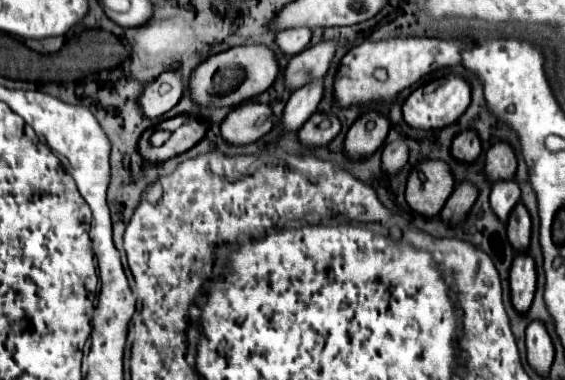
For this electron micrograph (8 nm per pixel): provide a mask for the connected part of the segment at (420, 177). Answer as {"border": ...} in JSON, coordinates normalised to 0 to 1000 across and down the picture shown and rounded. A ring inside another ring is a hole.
{"border":[[[756,424],[727,450],[717,524],[735,561],[763,576],[777,566],[802,492],[805,476],[795,455],[795,439],[784,424]]]}

